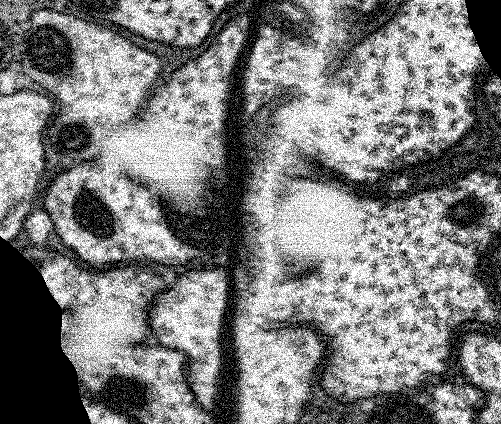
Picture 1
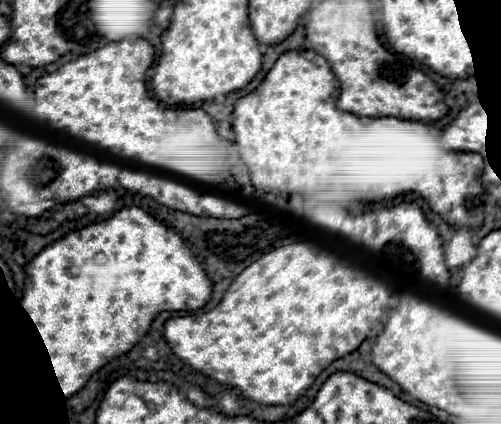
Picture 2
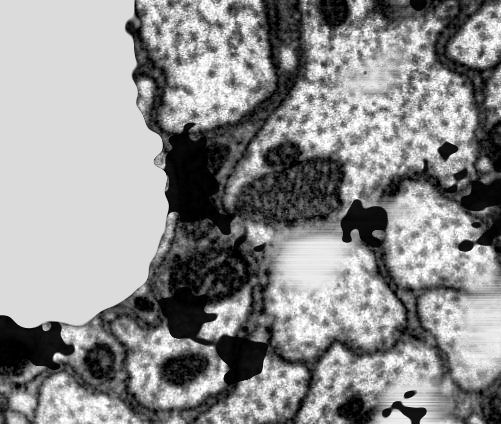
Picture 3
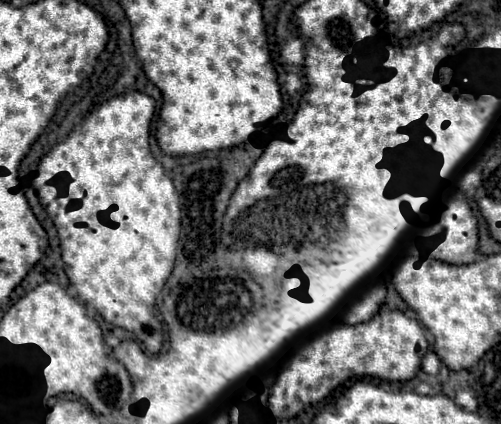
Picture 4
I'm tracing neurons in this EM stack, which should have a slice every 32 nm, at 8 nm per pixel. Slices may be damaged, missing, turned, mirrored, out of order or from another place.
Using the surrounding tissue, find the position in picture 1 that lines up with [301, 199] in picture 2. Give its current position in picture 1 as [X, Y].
[201, 264]

